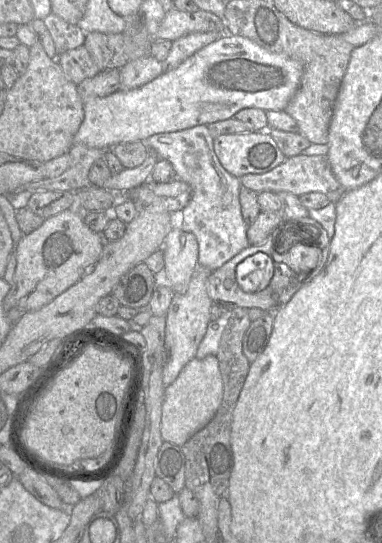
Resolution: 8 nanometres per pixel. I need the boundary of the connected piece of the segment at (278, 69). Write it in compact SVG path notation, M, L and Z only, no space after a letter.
M227 32L201 48L178 67L149 83L84 102L84 119L73 144L111 150L121 143L142 142L150 136L185 130L232 118L244 108L284 111L303 74L301 62L271 52L252 40Z

